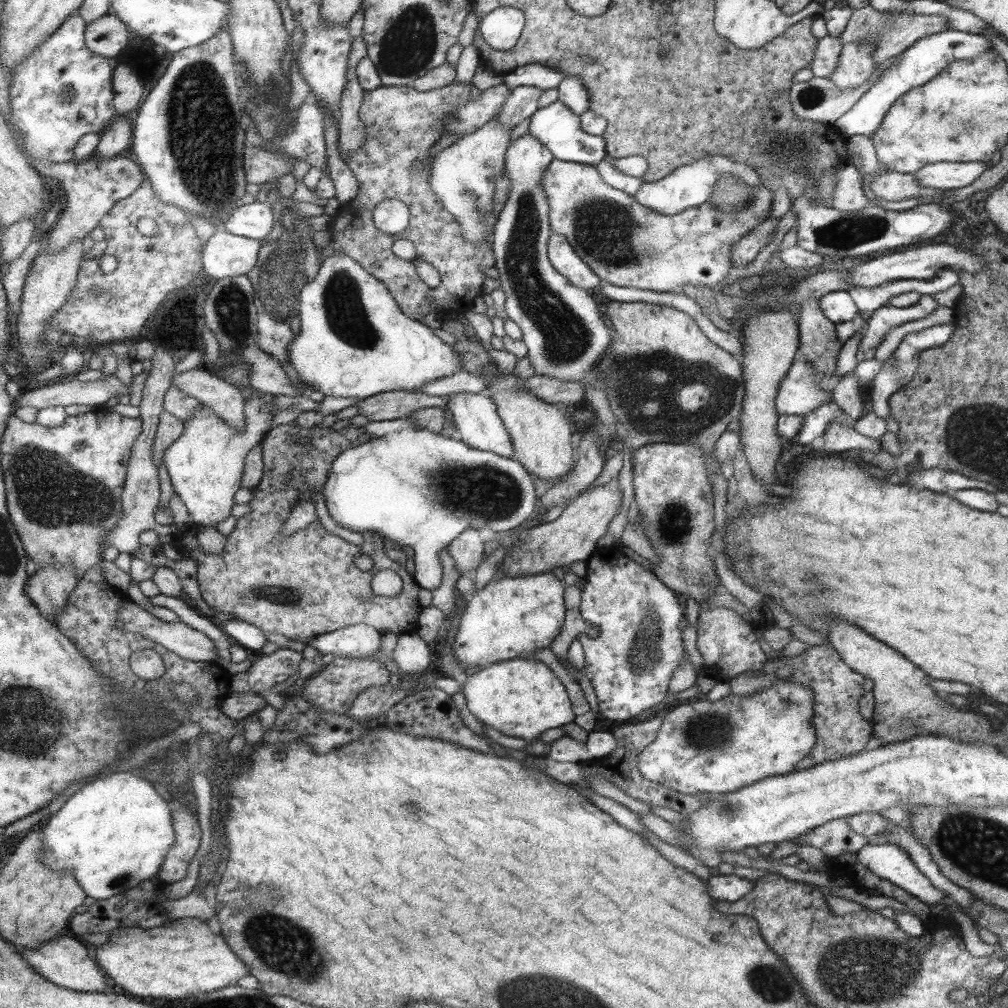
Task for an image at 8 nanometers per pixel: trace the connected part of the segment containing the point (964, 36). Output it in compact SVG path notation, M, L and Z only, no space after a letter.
M948 29L933 35L922 37L918 42L912 44L909 49L906 49L900 54L899 61L896 61L893 66L886 69L885 74L868 87L864 96L854 104L852 109L844 113L833 124L846 139L854 135L864 135L872 138L880 127L882 119L887 116L890 107L911 88L924 85L946 69L948 64L956 60L967 60L980 55L982 51L992 49L992 42L984 35L970 34L958 30Z

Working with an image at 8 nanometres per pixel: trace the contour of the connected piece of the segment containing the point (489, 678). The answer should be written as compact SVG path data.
M518 657L476 670L462 685L461 692L470 712L484 725L492 726L502 734L508 732L508 736L524 739L528 744L538 741L544 730L574 722L566 688L554 672L537 658Z

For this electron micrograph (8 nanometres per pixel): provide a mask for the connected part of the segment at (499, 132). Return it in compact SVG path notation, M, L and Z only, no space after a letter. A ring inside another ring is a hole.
M494 117L490 122L486 122L482 128L478 128L476 132L459 138L456 143L440 151L432 161L428 164L428 170L431 170L432 176L428 177L430 185L433 186L433 191L445 203L445 208L457 218L458 224L462 226L462 236L466 240L470 240L472 244L488 244L493 246L494 240L494 186L496 186L496 176L505 168L505 154L508 150L511 138L511 131L514 128L506 128L500 120Z

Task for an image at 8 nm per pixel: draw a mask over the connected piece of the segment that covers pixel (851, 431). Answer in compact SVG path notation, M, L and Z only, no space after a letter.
M832 421L830 427L826 427L823 438L824 450L830 454L847 450L872 451L873 453L882 451L880 442L858 433L854 427L848 427L842 421Z

